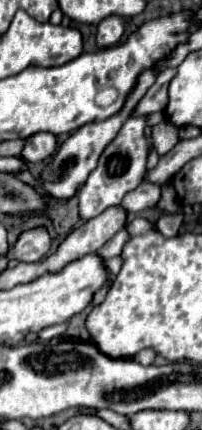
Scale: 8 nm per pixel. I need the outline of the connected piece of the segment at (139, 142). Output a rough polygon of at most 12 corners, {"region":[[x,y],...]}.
{"region":[[129,117],[79,191],[93,219],[135,189],[153,149],[151,117]]}

